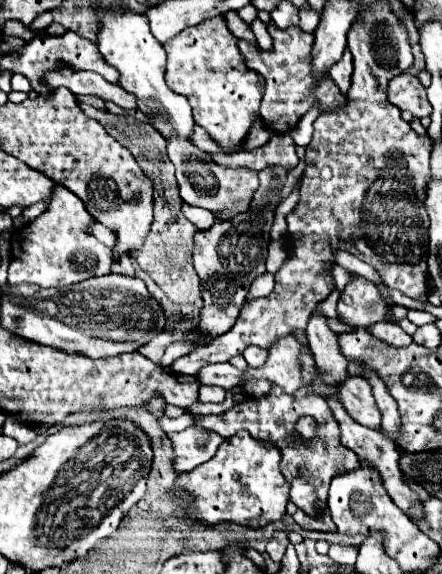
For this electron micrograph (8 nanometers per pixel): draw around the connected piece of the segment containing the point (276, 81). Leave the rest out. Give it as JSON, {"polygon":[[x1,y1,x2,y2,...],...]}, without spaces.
{"polygon":[[269,22,269,34,273,38,273,48,263,50,247,40,239,40,239,50,243,52,243,60,247,62,247,68,253,68,253,72,261,74,265,78,266,86,260,104,260,116,263,122,269,126,273,132,285,133,293,130,297,122,303,118,303,114,315,104,321,104,321,110,335,110,343,104,347,104,347,96,331,84,331,78,323,80,319,88,311,88,311,46,313,46,313,36,303,32,299,26,295,28,275,28,273,22]]}

